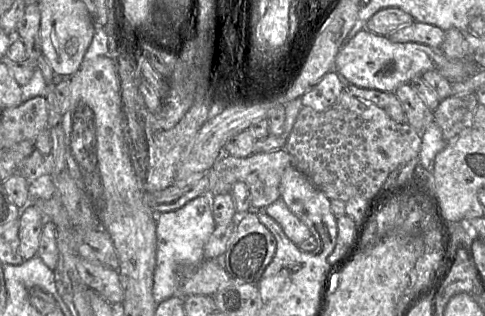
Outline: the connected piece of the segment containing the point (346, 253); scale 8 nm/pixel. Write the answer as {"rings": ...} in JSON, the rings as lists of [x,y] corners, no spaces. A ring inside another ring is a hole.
{"rings":[[[347,215],[337,217],[337,241],[333,252],[328,257],[329,264],[336,269],[340,264],[347,262],[360,248],[365,226],[357,225]]]}

